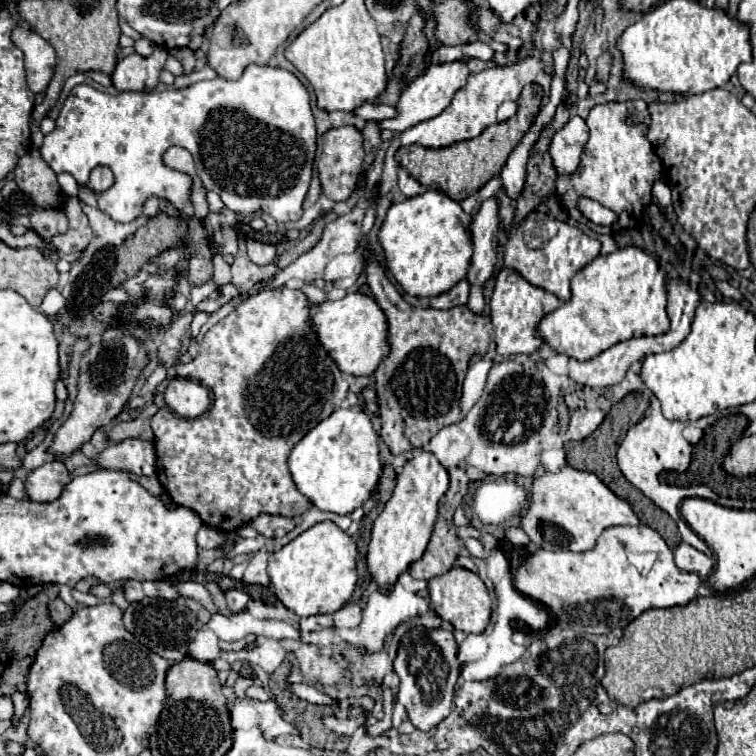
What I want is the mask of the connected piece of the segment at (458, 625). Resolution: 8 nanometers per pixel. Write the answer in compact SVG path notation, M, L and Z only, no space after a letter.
M452 567L448 573L434 577L428 581L428 591L430 591L430 601L434 605L434 611L438 617L444 621L452 623L454 629L464 631L464 633L484 633L484 629L490 623L490 613L492 613L492 599L478 575L474 575L468 569L462 567Z

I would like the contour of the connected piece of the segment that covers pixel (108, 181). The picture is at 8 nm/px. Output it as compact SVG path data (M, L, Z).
M96 167L94 171L90 173L90 179L86 185L86 189L90 189L92 193L102 193L102 191L108 191L110 187L114 185L114 175L108 167Z

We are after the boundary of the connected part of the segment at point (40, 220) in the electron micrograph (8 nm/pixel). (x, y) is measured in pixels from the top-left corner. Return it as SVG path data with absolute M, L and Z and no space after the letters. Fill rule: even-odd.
M54 209L34 211L30 215L30 223L32 223L32 229L44 241L50 241L54 235L60 235L60 233L68 231L68 219L66 219L64 211L54 211Z

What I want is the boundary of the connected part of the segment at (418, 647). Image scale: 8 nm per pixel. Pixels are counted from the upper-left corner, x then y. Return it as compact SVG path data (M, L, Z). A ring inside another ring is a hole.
M442 627L410 629L398 647L398 655L394 659L394 671L400 677L398 701L406 705L408 717L416 729L430 731L448 715L456 681L462 671L462 661L458 659L458 643L454 639L454 633Z

